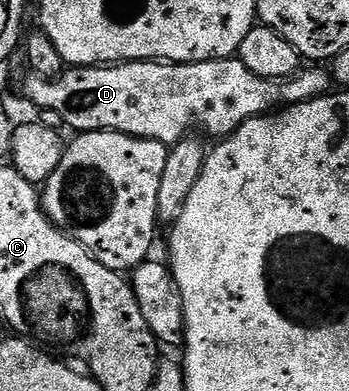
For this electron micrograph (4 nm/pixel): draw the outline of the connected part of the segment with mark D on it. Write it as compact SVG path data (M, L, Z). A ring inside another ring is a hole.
M237 56L185 64L151 60L76 66L63 69L57 78L42 78L35 73L29 77L22 86L27 100L39 111L55 111L64 127L72 128L74 132L111 130L133 138L156 140L168 148L187 137L191 133L190 126L198 121L206 122L206 130L214 140L221 140L233 134L249 118L265 115L283 103L320 98L332 86L327 71L325 74L322 70L306 68L299 69L297 74L283 82L261 78Z

